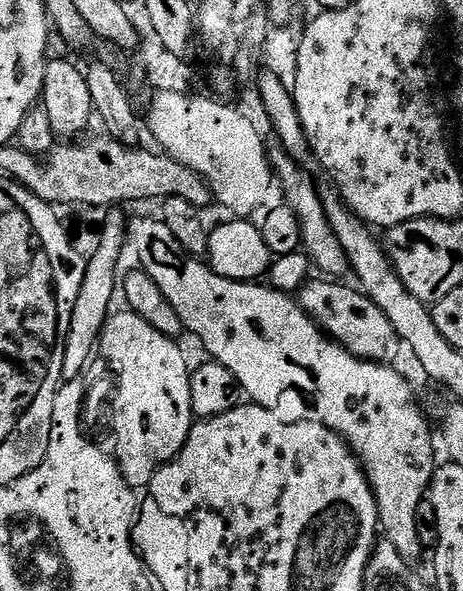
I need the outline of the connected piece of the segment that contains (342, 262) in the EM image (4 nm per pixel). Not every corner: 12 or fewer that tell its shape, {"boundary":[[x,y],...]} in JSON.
{"boundary":[[282,149],[269,152],[302,247],[323,276],[348,271],[319,184]]}

